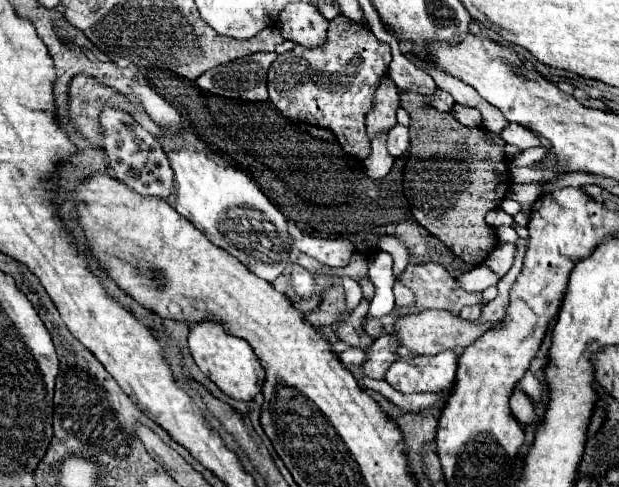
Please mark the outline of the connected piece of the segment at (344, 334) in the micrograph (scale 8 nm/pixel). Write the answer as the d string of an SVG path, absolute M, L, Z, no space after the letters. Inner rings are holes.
M363 298L357 308L351 312L351 316L345 320L345 322L341 322L341 324L337 324L337 328L335 328L335 332L337 332L337 336L345 342L345 344L349 344L349 346L357 346L357 348L369 348L369 344L373 342L373 338L369 338L365 332L363 332L363 318L367 315L368 309L371 301Z

